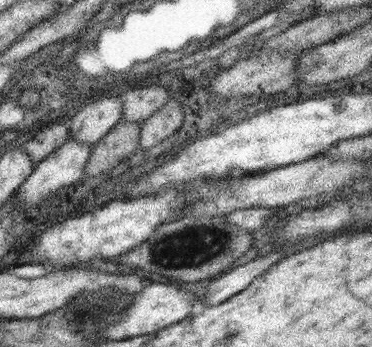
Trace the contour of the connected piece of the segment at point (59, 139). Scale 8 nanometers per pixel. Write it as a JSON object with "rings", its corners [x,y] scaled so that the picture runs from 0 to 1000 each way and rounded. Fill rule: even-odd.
{"rings":[[[153,357],[153,369],[126,369],[116,375],[94,403],[73,409],[65,432],[70,432],[97,467],[99,478],[116,467],[134,444],[159,432],[194,395],[188,363],[175,357]]]}

